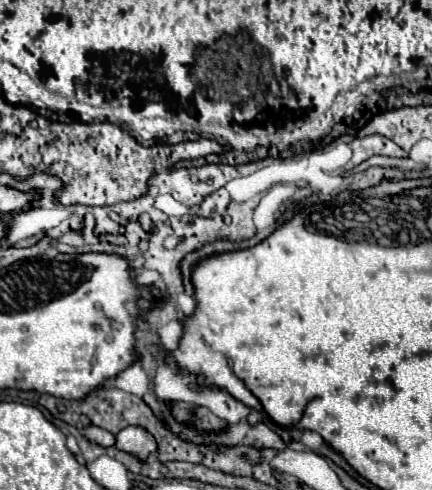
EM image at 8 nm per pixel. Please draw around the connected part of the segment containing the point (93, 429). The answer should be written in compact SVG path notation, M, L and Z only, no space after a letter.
M93 425L85 428L84 433L88 440L103 447L113 446L116 442L113 434Z

